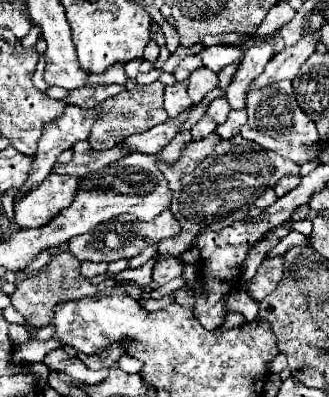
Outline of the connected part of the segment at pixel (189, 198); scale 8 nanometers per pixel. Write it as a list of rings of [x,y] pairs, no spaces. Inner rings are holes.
[[[236,135],[230,141],[222,141],[216,145],[214,153],[202,161],[202,165],[182,177],[182,189],[172,193],[170,211],[178,219],[182,231],[180,235],[158,243],[156,261],[178,257],[188,247],[192,247],[196,235],[204,229],[222,229],[234,221],[244,219],[248,215],[248,207],[256,201],[256,197],[260,197],[264,189],[274,187],[280,177],[288,173],[298,175],[300,165],[256,145],[254,141],[246,141],[242,135]]]

